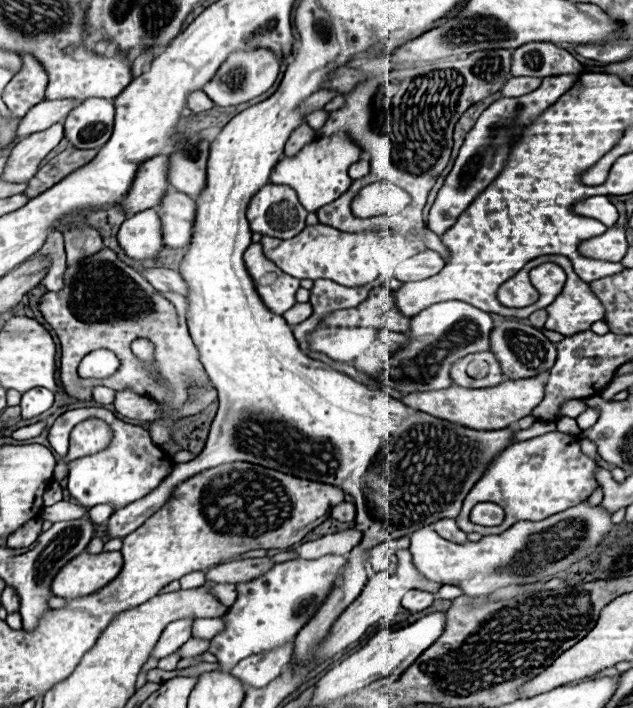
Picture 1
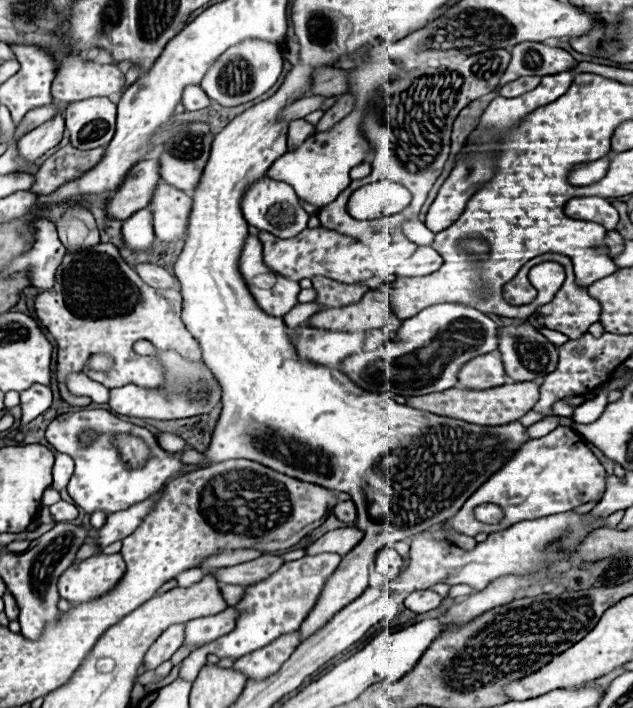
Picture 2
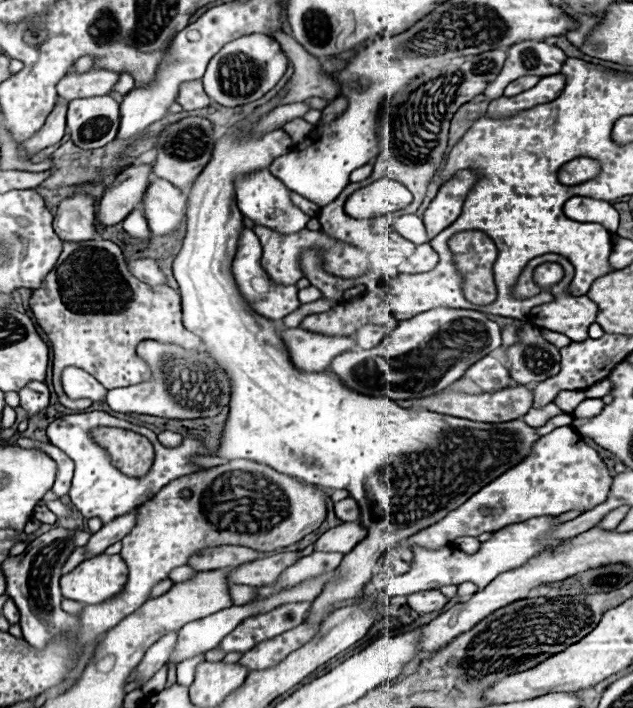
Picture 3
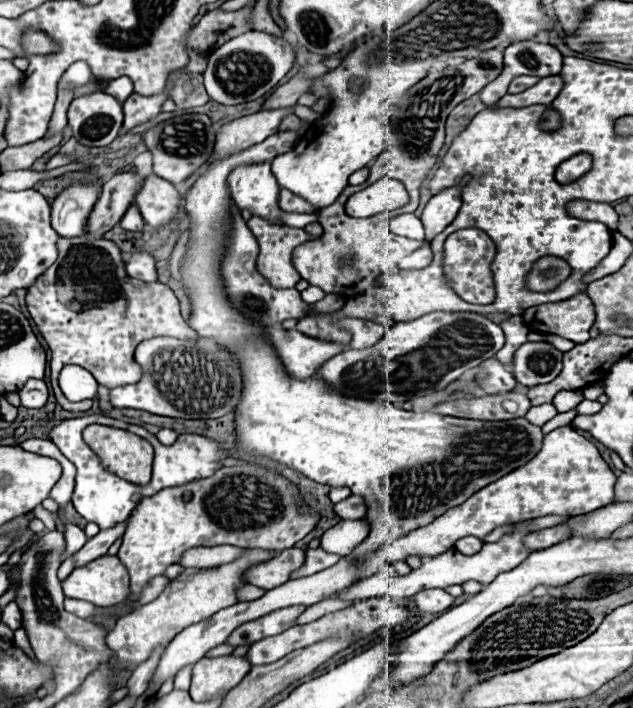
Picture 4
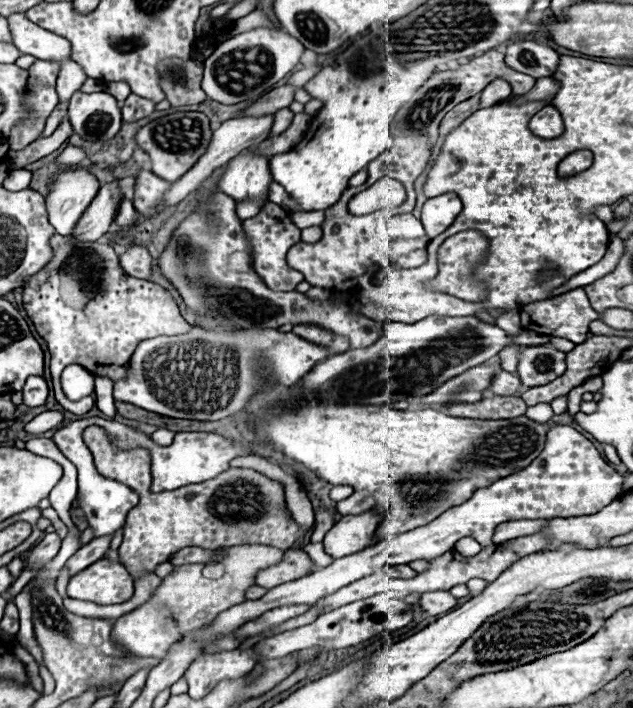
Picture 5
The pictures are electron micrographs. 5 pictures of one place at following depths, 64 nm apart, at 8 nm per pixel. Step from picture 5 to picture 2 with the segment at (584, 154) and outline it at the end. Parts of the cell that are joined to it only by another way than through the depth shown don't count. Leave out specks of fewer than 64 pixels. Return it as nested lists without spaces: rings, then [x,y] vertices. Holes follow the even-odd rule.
[[[604,156],[600,160],[594,160],[592,164],[580,164],[570,172],[570,182],[578,186],[594,184],[594,180],[600,180],[606,176],[610,164],[610,156]]]

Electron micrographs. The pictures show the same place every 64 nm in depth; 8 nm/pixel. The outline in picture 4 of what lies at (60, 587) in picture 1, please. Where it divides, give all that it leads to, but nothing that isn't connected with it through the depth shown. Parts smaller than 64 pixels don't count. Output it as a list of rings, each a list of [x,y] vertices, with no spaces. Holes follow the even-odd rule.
[[[102,556],[88,562],[62,582],[66,598],[86,600],[94,606],[114,606],[128,598],[130,578],[118,556]]]

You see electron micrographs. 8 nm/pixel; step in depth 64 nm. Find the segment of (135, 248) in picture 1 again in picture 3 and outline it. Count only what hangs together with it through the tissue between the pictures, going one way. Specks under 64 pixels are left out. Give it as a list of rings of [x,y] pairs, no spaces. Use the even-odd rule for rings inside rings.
[[[136,208],[134,212],[130,212],[126,216],[126,220],[122,222],[122,226],[138,242],[150,240],[150,228],[148,228],[148,222],[146,222],[146,216],[144,216],[144,210],[142,208]]]

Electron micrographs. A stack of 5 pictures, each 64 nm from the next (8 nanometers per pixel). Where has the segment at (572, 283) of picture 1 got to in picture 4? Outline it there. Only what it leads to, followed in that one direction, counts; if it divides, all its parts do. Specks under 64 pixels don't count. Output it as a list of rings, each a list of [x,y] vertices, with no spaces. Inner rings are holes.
[[[576,294],[568,300],[528,308],[522,316],[530,330],[558,334],[574,344],[582,344],[590,338],[588,330],[596,318],[594,304],[586,294]]]

